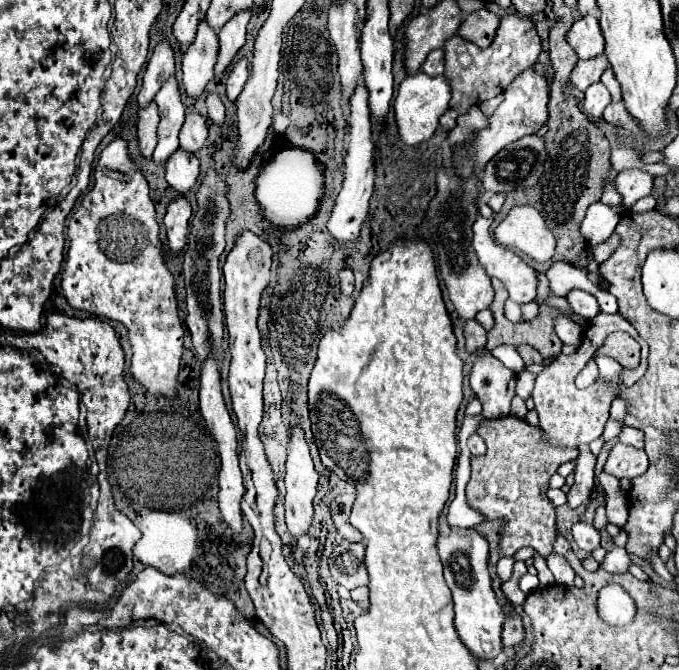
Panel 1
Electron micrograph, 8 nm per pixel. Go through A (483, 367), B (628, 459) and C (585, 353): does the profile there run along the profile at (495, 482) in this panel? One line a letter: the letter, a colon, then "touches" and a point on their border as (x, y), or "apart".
A: touches (496, 417)
B: apart
C: touches (552, 444)

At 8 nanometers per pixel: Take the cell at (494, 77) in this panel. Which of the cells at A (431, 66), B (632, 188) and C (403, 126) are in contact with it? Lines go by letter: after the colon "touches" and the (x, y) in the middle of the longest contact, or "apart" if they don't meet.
A: touches (443, 61)
B: apart
C: touches (448, 102)

